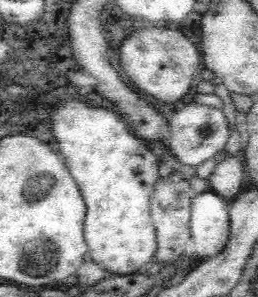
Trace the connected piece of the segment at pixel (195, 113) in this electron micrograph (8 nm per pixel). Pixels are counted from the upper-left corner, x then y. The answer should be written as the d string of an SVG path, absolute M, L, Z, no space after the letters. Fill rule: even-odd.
M194 100L182 105L181 110L174 110L170 116L172 129L170 130L169 154L172 157L175 156L174 159L178 159L183 164L197 168L205 160L219 155L226 146L231 132L227 127L227 119L222 108L207 106Z

